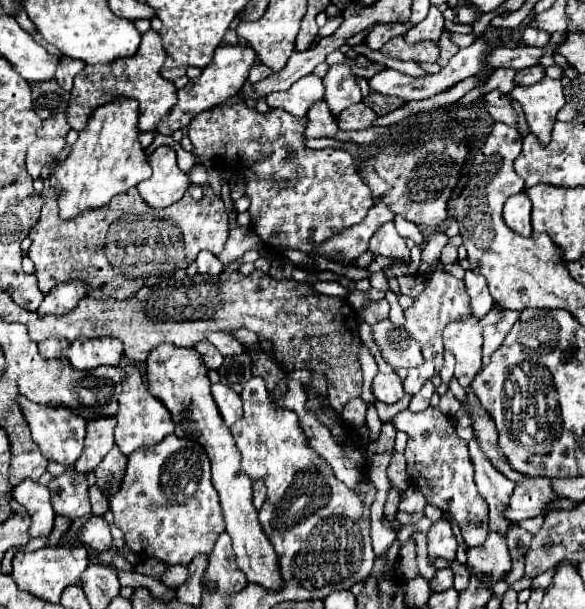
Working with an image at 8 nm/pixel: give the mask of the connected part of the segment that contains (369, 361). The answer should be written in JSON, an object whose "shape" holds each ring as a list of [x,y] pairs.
{"shape":[[[362,345],[360,349],[359,361],[363,372],[361,398],[367,405],[375,403],[375,397],[372,394],[372,381],[378,373],[378,366],[374,357],[369,353],[367,347],[364,345]]]}

